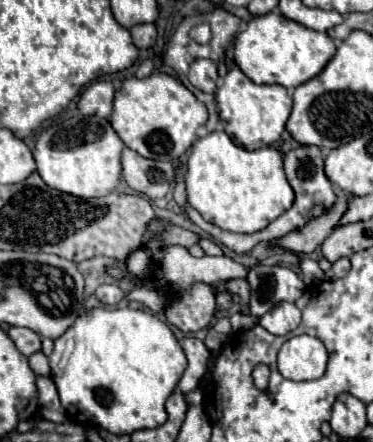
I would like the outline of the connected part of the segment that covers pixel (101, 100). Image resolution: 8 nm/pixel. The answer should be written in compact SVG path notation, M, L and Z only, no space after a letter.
M99 80L99 82L93 82L85 88L85 92L79 98L77 108L85 116L109 118L111 110L113 110L113 96L115 96L113 84Z

